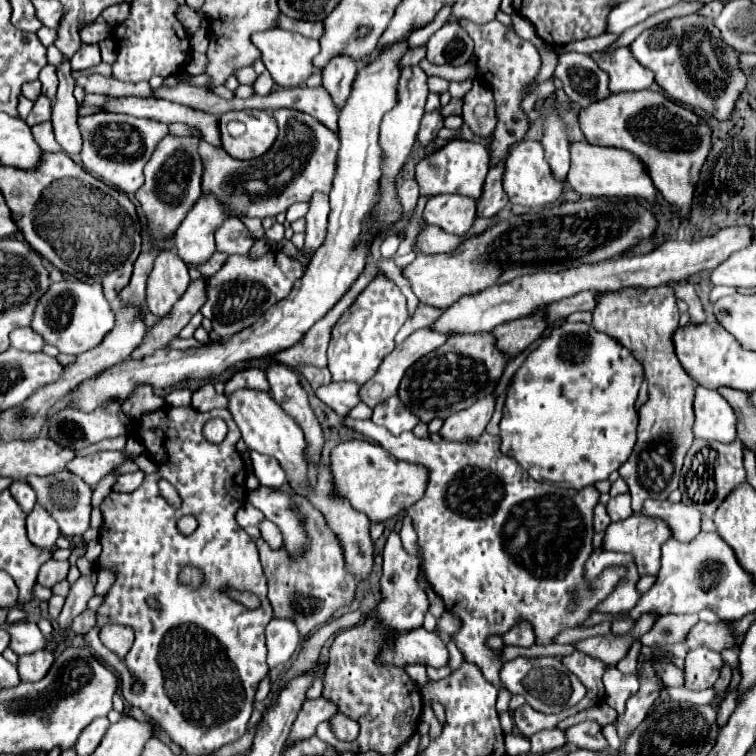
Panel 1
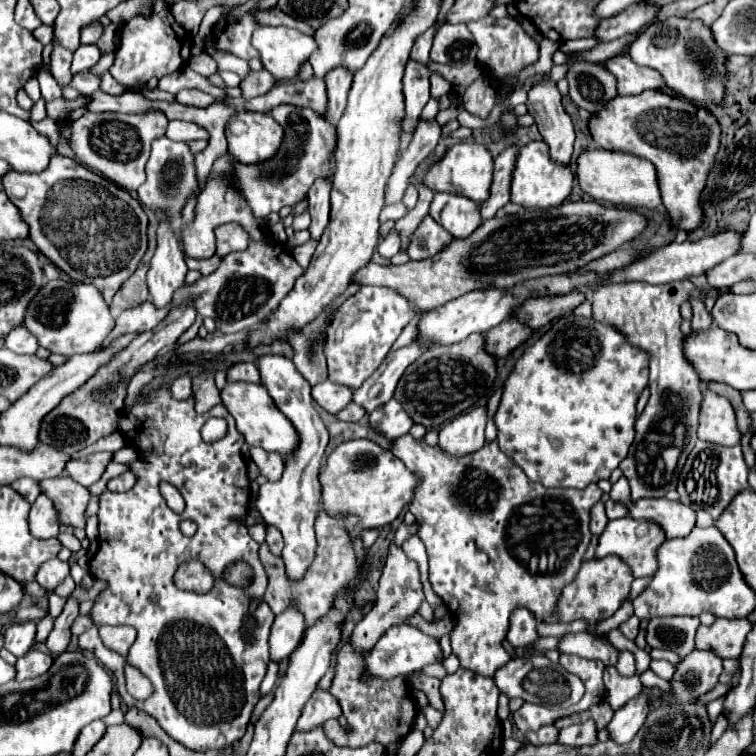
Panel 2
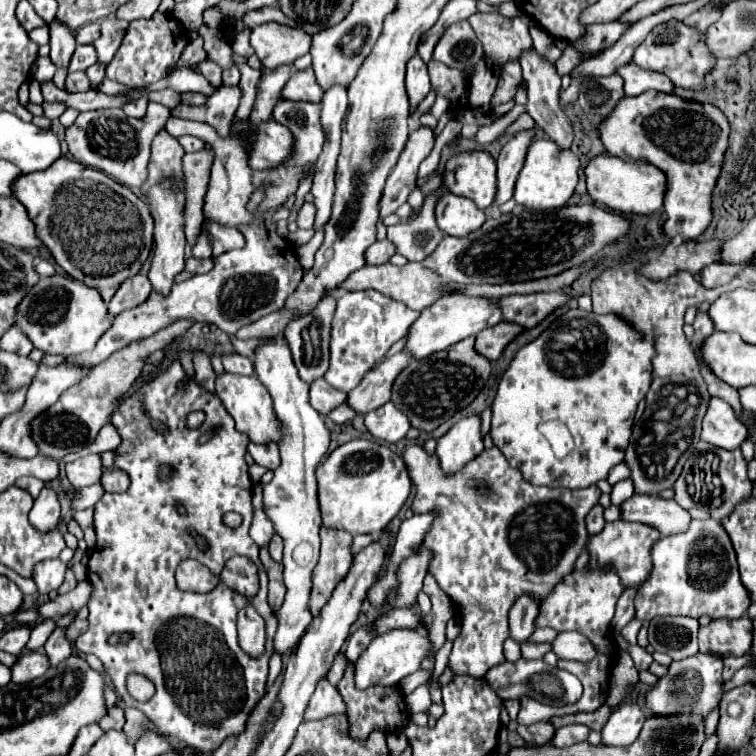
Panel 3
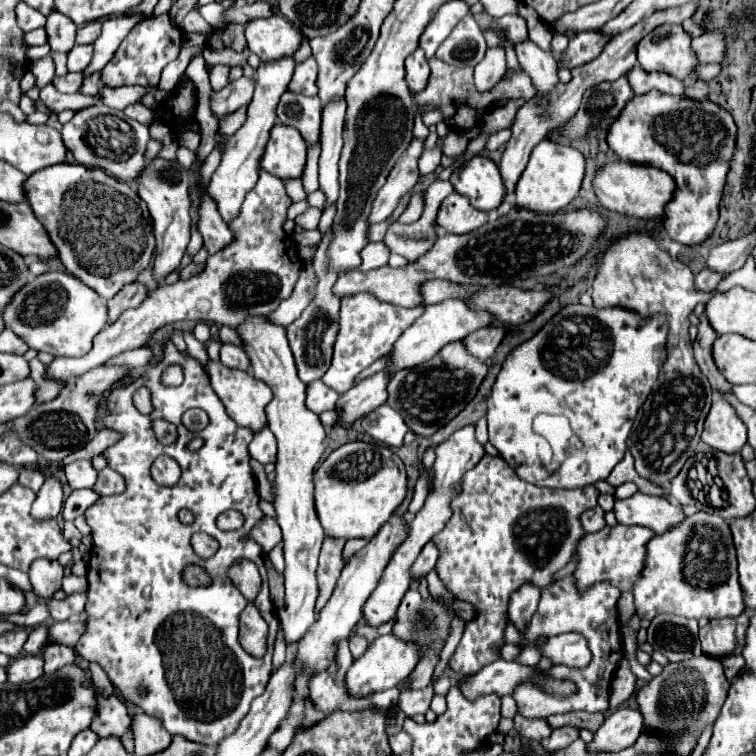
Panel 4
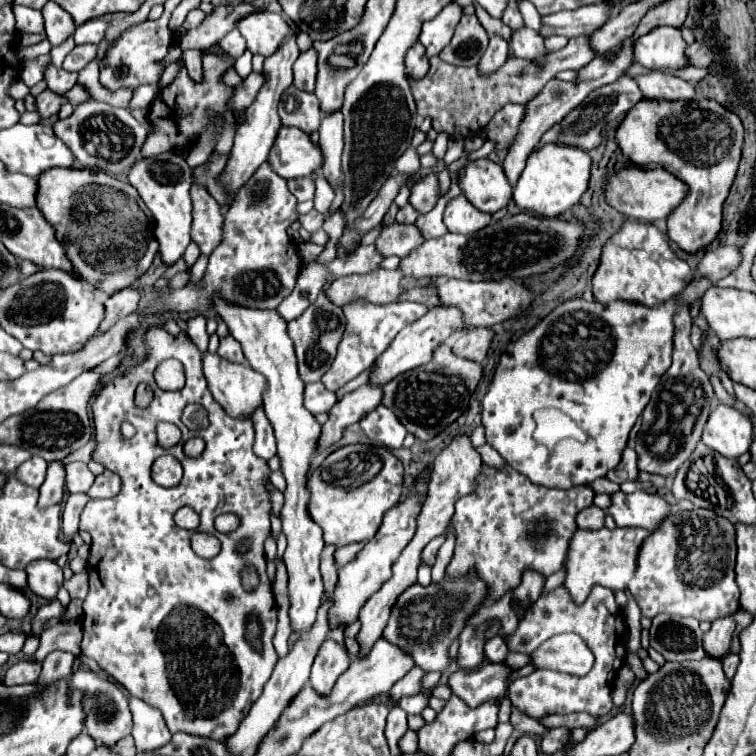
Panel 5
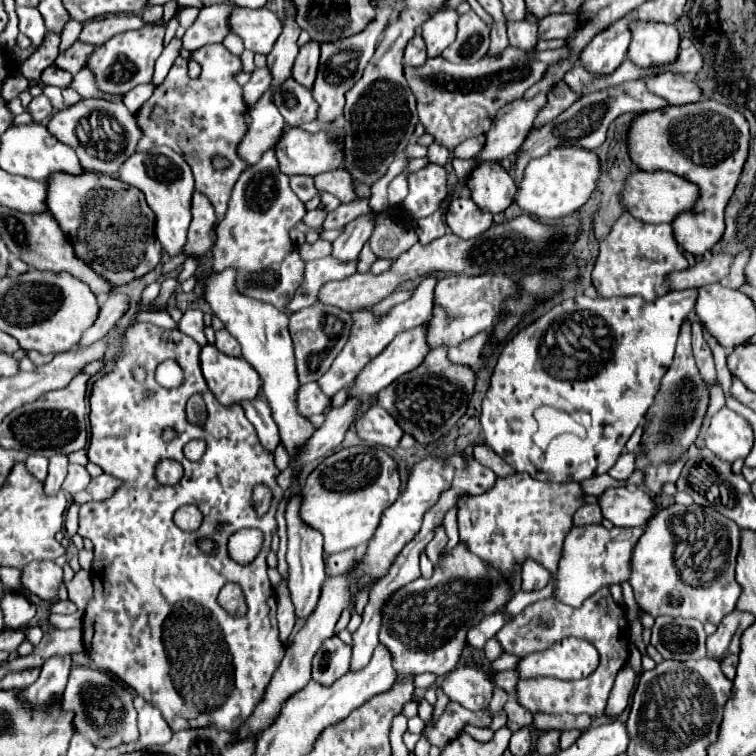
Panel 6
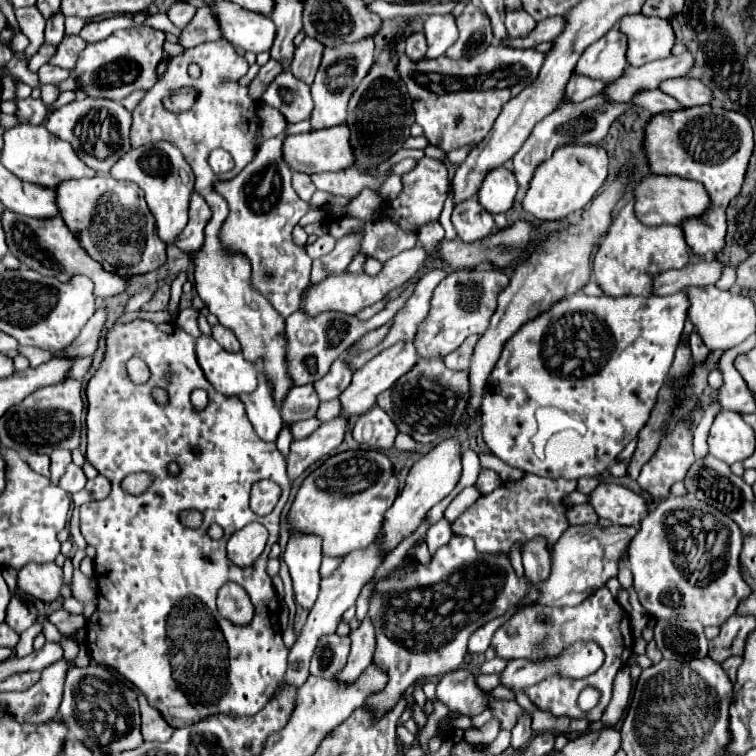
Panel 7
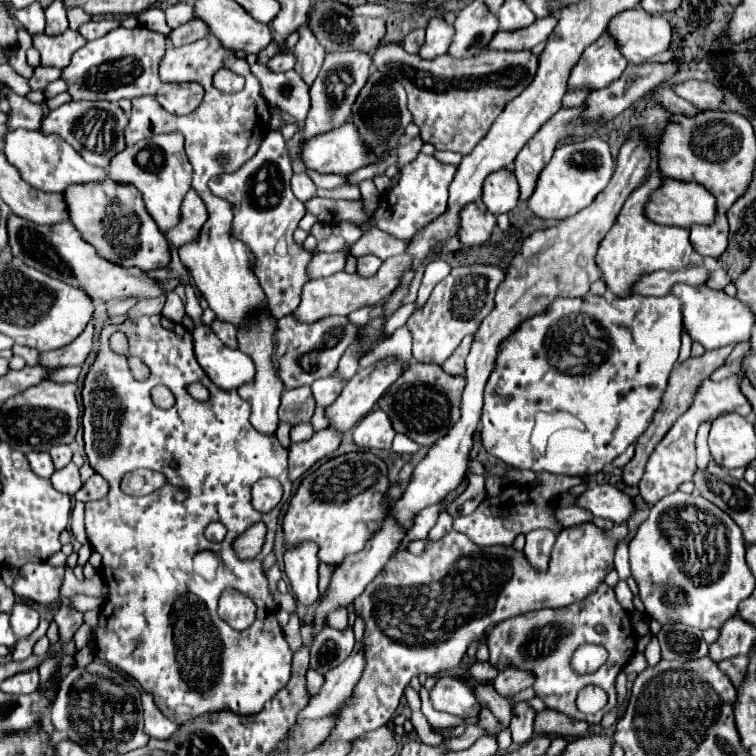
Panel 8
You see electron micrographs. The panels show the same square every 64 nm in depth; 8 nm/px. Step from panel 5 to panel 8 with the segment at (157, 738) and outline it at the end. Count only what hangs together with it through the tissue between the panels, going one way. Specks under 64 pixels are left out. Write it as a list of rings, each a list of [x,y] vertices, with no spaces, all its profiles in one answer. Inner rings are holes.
[[[142,692],[142,708],[144,708],[144,722],[146,722],[146,734],[152,738],[160,738],[166,740],[168,736],[172,736],[178,728],[178,724],[174,724],[172,720],[168,720],[154,704],[152,694]]]

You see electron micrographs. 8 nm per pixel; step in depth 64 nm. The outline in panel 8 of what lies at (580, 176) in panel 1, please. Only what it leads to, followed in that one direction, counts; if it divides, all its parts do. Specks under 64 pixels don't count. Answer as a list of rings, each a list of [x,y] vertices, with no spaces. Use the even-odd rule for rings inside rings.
[[[666,178],[664,184],[650,196],[650,202],[646,204],[646,216],[656,224],[666,226],[680,226],[680,228],[690,228],[692,224],[708,226],[714,224],[716,218],[716,198],[696,182],[678,182]]]

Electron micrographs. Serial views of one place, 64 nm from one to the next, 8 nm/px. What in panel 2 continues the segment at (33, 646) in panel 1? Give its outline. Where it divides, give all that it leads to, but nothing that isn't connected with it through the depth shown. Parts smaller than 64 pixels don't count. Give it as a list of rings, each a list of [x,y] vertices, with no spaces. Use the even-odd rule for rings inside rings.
[[[34,622],[12,624],[4,632],[4,648],[8,652],[12,652],[14,656],[24,656],[34,646],[34,636],[36,636],[36,624]]]

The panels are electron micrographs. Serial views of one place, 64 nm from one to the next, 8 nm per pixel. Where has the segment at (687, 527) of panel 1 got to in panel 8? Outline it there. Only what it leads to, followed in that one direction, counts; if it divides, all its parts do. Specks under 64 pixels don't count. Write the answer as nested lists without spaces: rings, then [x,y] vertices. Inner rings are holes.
[[[600,484],[600,486],[588,488],[580,496],[576,496],[574,506],[580,506],[580,508],[592,512],[592,516],[608,518],[616,524],[626,524],[634,512],[632,500],[610,484]]]

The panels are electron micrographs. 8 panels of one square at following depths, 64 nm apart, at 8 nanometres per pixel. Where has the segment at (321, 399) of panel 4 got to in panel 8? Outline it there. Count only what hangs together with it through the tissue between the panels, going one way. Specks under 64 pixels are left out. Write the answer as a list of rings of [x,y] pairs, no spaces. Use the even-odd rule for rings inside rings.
[[[294,388],[294,390],[284,390],[282,394],[282,404],[278,410],[278,416],[282,422],[288,422],[290,426],[296,426],[300,422],[310,422],[314,414],[316,402],[310,392],[310,388]]]

